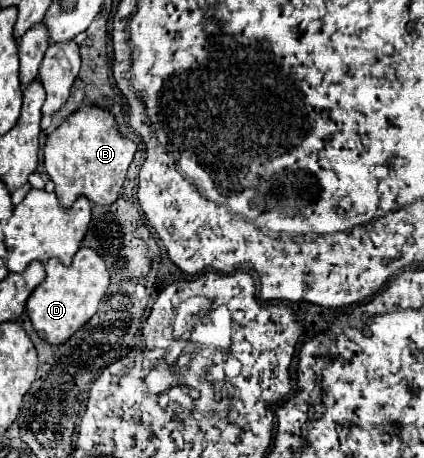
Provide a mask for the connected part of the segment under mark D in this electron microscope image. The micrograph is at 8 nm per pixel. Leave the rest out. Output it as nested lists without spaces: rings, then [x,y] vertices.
[[[82,246],[76,254],[70,266],[64,266],[60,260],[50,258],[46,262],[46,280],[30,294],[26,302],[26,312],[38,332],[40,338],[46,338],[48,342],[62,344],[70,334],[74,334],[80,326],[84,326],[86,320],[90,320],[98,308],[98,298],[104,296],[104,292],[110,286],[110,272],[102,260],[102,256],[88,246]]]

